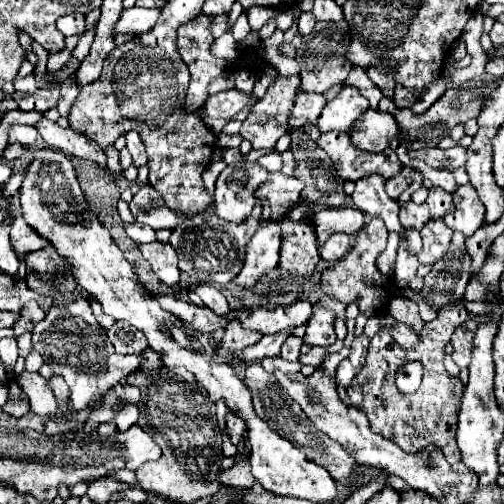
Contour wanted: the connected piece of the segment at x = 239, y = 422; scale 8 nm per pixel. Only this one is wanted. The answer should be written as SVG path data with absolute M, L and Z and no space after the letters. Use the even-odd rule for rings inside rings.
M233 411L227 413L227 429L229 429L229 433L231 433L231 441L233 441L235 445L239 445L239 443L243 441L245 431L247 431L245 421L243 421L237 413L233 413Z

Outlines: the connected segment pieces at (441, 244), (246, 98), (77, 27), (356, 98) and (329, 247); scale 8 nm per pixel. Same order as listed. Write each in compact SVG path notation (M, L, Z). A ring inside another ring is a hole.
M431 219L421 229L423 249L419 253L419 263L423 263L423 265L437 263L443 257L443 253L447 253L451 235L453 235L453 231L447 225L443 225L443 219Z
M229 89L229 91L223 91L223 93L211 95L207 99L207 103L205 103L205 113L201 117L221 115L223 119L231 119L251 103L255 103L253 95L245 95L245 93L237 91L237 89Z
M81 13L63 15L57 19L57 29L69 37L69 35L81 35L85 31L85 17Z
M343 87L333 101L329 101L317 121L321 133L341 131L351 133L361 115L369 109L369 101L359 95L355 87Z
M333 233L325 241L325 245L319 249L319 253L327 261L327 265L333 265L341 257L345 257L347 251L349 251L349 237L345 233Z

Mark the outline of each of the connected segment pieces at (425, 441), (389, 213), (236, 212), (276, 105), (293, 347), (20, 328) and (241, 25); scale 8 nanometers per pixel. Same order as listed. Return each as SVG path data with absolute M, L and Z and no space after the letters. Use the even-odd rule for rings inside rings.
M451 307L451 309L441 309L439 317L431 323L425 323L421 329L421 341L415 349L403 351L399 345L393 343L393 339L379 331L379 337L371 341L371 347L365 357L365 365L361 373L351 381L351 387L341 389L339 387L339 397L349 405L361 409L371 423L371 429L385 439L397 443L403 451L415 453L417 449L435 443L441 447L445 459L453 465L459 461L459 447L455 445L455 421L459 413L459 401L463 395L463 387L459 379L453 379L445 367L443 367L443 349L449 343L453 331L469 319L469 313L463 307ZM407 361L421 361L425 367L423 373L423 383L413 395L403 395L399 393L395 385L395 371L399 365Z
M369 173L367 177L361 177L355 181L355 191L353 191L353 203L357 209L369 215L377 215L385 221L389 231L397 231L403 235L403 227L399 225L399 203L393 201L385 193L385 179L379 173Z
M237 161L227 165L215 183L217 217L237 225L243 223L251 215L257 203L255 191L265 179L267 171L257 163Z
M277 73L265 97L253 105L241 127L241 137L249 141L253 149L273 149L277 139L287 133L287 113L291 111L299 83L299 75L283 77Z
M291 335L281 347L281 357L287 361L297 361L301 355L301 345L303 345L303 339L297 335Z
M35 301L27 303L27 305L21 309L21 315L19 315L17 323L13 325L15 337L19 337L19 335L23 335L23 333L31 333L33 327L35 327L43 317L45 317L45 311L43 311Z
M243 13L237 23L233 25L233 37L235 41L243 41L247 35L251 35L251 27L249 27L249 21L247 21L247 15Z

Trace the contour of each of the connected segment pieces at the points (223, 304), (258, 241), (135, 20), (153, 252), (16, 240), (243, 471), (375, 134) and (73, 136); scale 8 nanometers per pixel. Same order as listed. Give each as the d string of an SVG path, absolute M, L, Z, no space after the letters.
M203 283L203 285L197 285L197 287L191 287L191 291L197 293L197 295L203 299L203 303L205 303L207 307L211 307L213 313L223 315L223 313L229 313L229 311L231 311L231 309L229 309L229 303L225 301L225 295L223 295L219 289Z
M267 221L259 225L257 233L247 245L247 259L235 283L241 287L255 285L263 275L271 273L279 263L281 249L281 225L277 221Z
M141 7L123 9L119 21L113 27L113 37L119 33L141 35L155 25L157 17L159 17L159 9L141 9Z
M147 243L147 245L139 245L143 257L151 263L155 275L167 283L167 285L177 285L179 281L179 267L177 267L177 257L175 257L175 249L167 243Z
M15 217L11 227L11 245L19 257L25 257L27 253L37 251L39 247L49 245L49 241L35 233L35 229L31 229L31 225L27 225L23 217Z
M237 463L233 465L231 469L227 469L221 477L219 477L221 483L227 483L227 485L233 485L233 487L251 487L253 485L253 477L251 477L251 469L249 469L249 463Z
M369 109L363 115L363 121L359 121L359 129L351 133L351 139L359 149L365 149L371 153L383 153L385 149L391 147L389 143L391 139L401 143L401 129L393 115L375 113Z
M41 119L35 125L45 139L45 143L53 149L61 149L63 153L71 157L81 157L81 159L93 159L95 163L103 165L103 151L97 143L89 141L81 133L75 133L75 129L61 129L57 123L49 119Z

